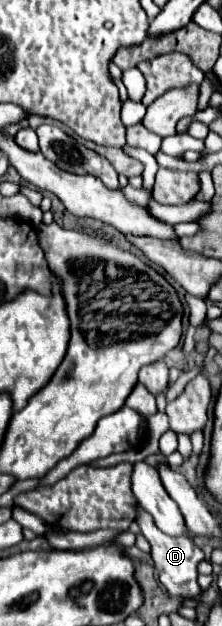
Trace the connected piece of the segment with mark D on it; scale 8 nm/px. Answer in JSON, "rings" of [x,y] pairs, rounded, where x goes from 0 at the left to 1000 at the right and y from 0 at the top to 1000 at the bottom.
{"rings":[[[613,812],[613,837],[631,840],[640,853],[658,856],[658,863],[676,866],[685,879],[676,888],[694,895],[694,907],[721,917],[721,930],[739,933],[739,939],[757,942],[757,949],[775,952],[883,952],[901,949],[901,936],[883,930],[883,904],[901,895],[919,895],[919,882],[847,859],[847,856],[757,856],[739,850],[721,850],[721,843],[694,837],[694,827],[649,815],[649,812]]]}

